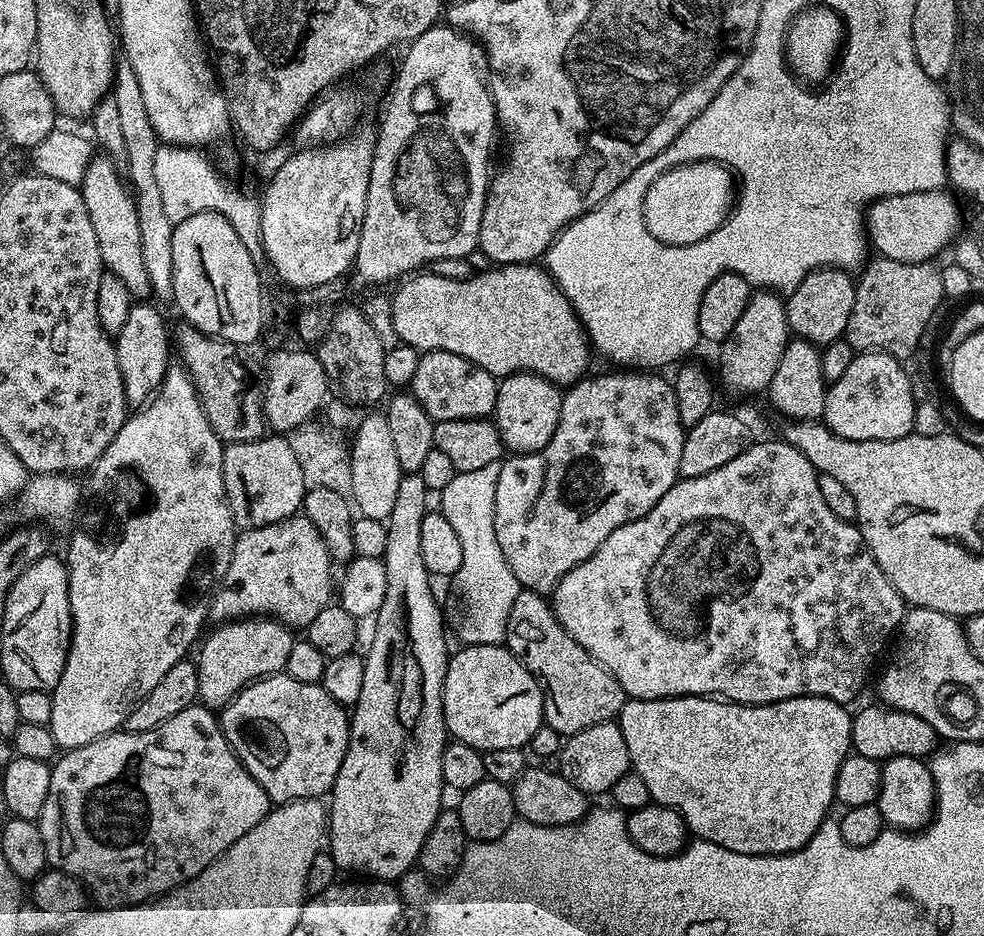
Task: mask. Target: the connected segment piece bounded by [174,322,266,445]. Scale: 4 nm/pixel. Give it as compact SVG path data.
M187 322L181 325L174 332L175 343L176 340L180 343L179 359L192 375L196 393L200 395L204 413L216 437L225 445L260 439L266 432L264 390L261 381L252 377L251 370L236 353L239 352L237 345L202 334Z

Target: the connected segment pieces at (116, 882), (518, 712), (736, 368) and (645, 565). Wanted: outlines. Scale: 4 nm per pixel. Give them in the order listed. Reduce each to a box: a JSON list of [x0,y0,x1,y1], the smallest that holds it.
[[38,706,270,908],[442,643,544,751],[720,290,790,393],[550,438,906,705]]

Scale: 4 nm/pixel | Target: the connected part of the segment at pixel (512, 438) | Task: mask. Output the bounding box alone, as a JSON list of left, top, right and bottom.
[494,372,564,454]

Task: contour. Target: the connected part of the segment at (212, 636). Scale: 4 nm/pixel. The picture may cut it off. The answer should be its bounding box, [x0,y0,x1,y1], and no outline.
[196,618,294,710]

